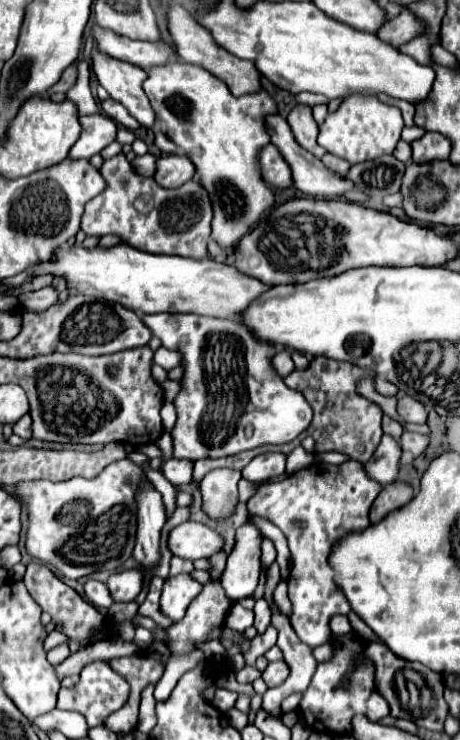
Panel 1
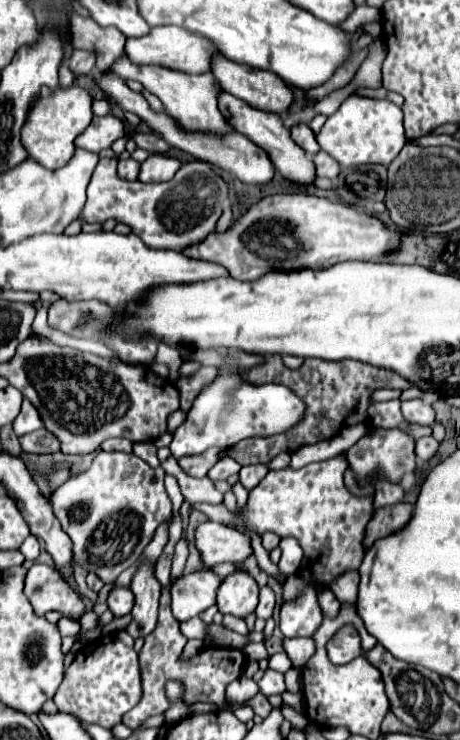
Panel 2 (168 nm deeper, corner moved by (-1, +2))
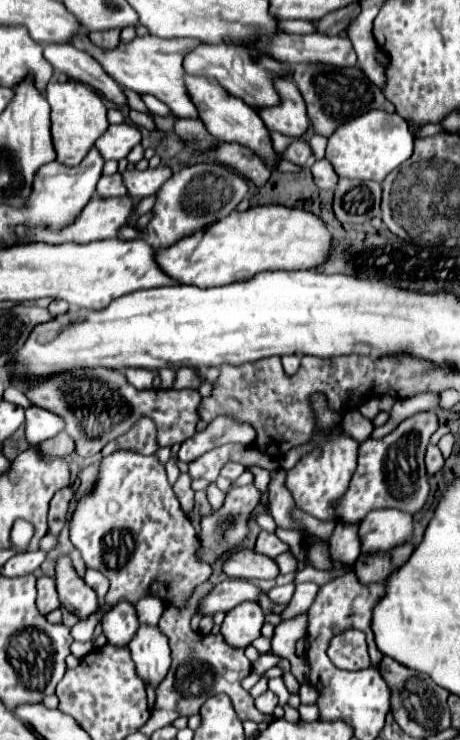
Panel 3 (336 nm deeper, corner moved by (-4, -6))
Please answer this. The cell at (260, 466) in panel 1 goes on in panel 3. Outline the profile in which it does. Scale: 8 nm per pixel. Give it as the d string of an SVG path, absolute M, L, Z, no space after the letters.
M254 484L248 486L230 486L230 490L226 492L224 504L220 510L212 510L210 514L204 514L200 518L200 536L198 536L198 560L206 562L206 564L214 564L216 560L220 560L224 554L238 550L242 546L242 542L246 540L250 528L248 522L252 518L254 508L260 504L260 492L256 490Z

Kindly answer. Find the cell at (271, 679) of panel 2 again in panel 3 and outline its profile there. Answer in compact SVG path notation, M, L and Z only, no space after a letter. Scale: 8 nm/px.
M266 690L262 696L258 696L254 700L254 706L262 712L262 714L272 714L272 710L278 706L278 696L272 690Z

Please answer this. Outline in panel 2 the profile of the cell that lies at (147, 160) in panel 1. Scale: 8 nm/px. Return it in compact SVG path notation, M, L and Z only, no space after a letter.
M129 158L129 160L119 160L119 176L125 180L137 180L141 170L141 162Z

